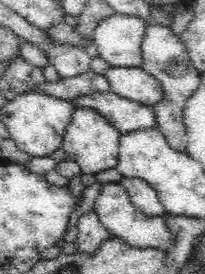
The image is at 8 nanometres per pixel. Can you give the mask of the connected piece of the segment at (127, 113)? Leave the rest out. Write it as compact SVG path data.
M90 92L71 101L75 107L96 109L121 134L135 129L157 128L153 107L128 100L114 92Z

